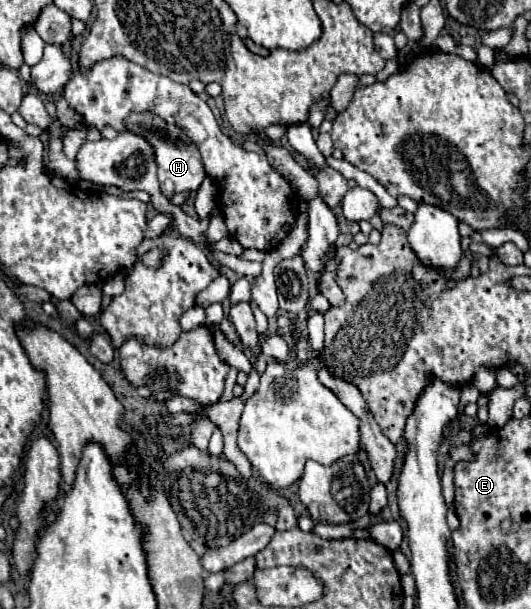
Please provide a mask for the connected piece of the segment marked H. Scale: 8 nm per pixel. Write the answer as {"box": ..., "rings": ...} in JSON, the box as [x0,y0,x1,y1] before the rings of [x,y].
{"box":[124,112,206,198],"rings":[[[130,112],[126,116],[124,124],[126,124],[128,132],[134,132],[134,134],[146,138],[148,144],[154,148],[154,160],[156,160],[156,168],[158,168],[160,188],[168,198],[178,192],[184,192],[184,190],[190,190],[190,192],[198,190],[206,172],[204,172],[198,148],[192,142],[186,142],[190,138],[184,134],[182,128],[164,122],[162,118],[158,118],[152,112]]]}

